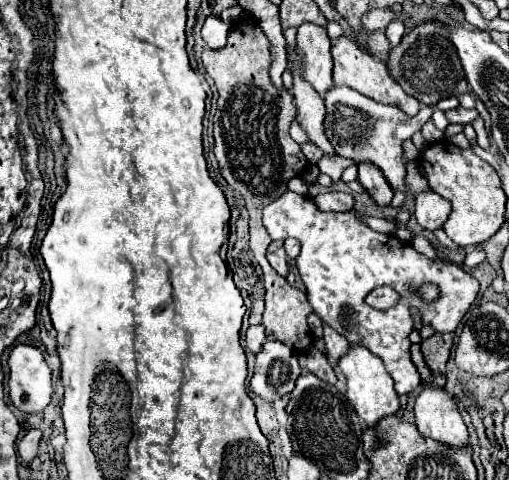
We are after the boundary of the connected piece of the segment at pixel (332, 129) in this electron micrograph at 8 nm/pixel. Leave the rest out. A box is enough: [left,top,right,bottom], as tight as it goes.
[324,86,434,192]

